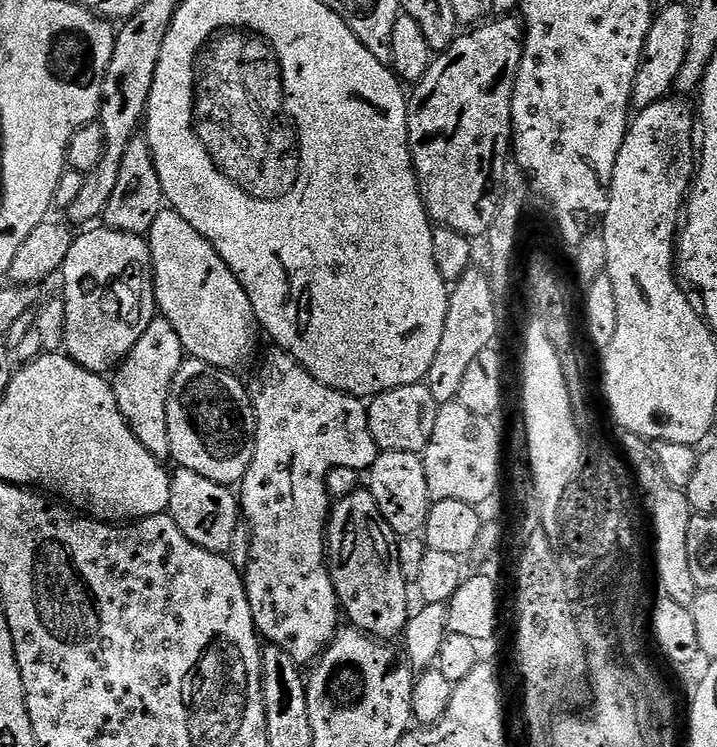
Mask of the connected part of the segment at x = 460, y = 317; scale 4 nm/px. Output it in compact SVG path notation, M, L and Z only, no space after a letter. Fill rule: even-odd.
M471 268L462 274L462 278L455 281L448 297L448 313L446 314L446 330L442 330L442 342L438 345L438 354L434 354L434 363L426 377L426 383L430 394L434 394L434 402L438 405L453 403L459 397L462 390L462 377L466 375L466 370L482 350L493 347L498 333L493 329L492 296L489 295L488 284L484 281L484 276L476 275Z

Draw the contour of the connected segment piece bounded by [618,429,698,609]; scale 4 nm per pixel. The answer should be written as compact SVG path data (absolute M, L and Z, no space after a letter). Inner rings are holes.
M621 429L618 432L620 444L624 450L623 455L631 468L635 483L648 494L652 506L652 520L656 534L656 572L658 582L662 588L661 593L676 604L691 609L698 591L694 578L690 573L689 555L686 551L689 522L694 513L687 493L683 489L670 487L658 466L656 451L653 445L632 431Z

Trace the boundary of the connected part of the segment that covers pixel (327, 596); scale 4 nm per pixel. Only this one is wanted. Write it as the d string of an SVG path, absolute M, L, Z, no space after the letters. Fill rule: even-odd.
M272 350L262 360L255 365L252 381L249 379L246 384L256 419L256 441L254 458L238 485L240 510L246 524L252 527L248 569L245 567L242 572L244 589L257 633L271 647L286 650L297 664L308 666L332 643L342 624L340 600L328 566L328 475L338 466L366 470L376 460L378 449L370 434L363 399L318 382L288 352Z

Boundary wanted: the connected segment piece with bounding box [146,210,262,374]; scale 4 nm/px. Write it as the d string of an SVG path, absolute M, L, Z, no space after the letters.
M171 210L160 212L158 218L154 218L154 226L146 233L146 239L152 255L152 278L156 282L156 307L159 315L174 326L178 338L182 338L185 353L193 360L201 360L233 374L239 373L239 368L248 363L251 365L257 359L256 347L262 341L262 329L254 314L254 306L230 270L228 261L216 253L216 247L202 238L186 218Z

